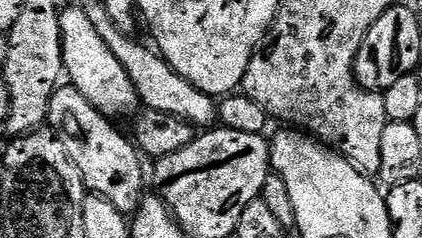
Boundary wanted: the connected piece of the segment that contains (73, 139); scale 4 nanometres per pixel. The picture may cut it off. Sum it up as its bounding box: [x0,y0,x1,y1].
[47,84,147,216]

